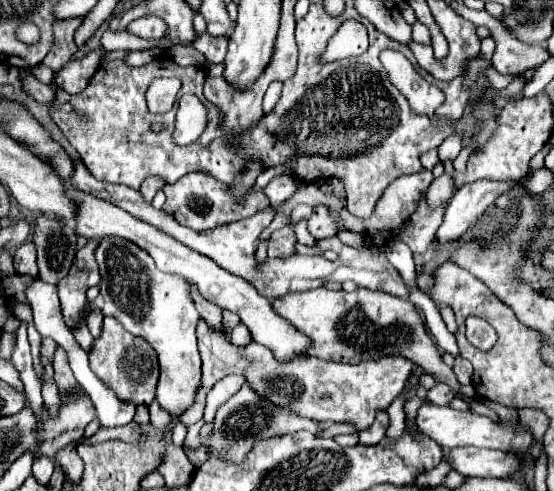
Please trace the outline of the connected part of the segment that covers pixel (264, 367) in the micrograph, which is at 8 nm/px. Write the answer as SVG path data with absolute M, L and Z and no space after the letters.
M199 322L197 326L197 340L203 360L203 376L195 402L181 418L181 422L185 422L187 426L203 418L205 396L217 380L227 374L243 374L247 384L261 398L273 402L275 406L283 406L283 410L291 410L303 418L321 424L347 422L353 424L357 432L361 432L373 424L377 408L387 408L393 402L393 398L401 392L407 376L415 368L415 364L403 356L385 356L381 360L369 360L359 364L337 364L325 362L315 356L295 356L295 360L283 364L277 362L277 358L271 354L271 350L267 350L267 346L251 342L245 348L237 348L229 344L223 334L209 330L205 322Z

